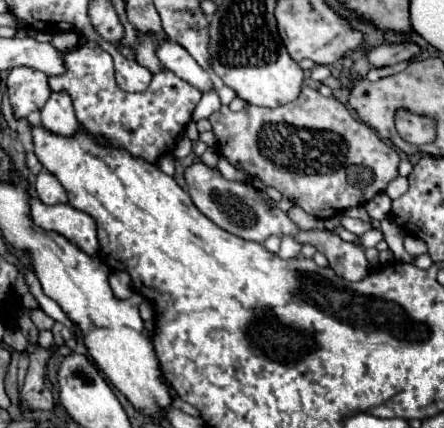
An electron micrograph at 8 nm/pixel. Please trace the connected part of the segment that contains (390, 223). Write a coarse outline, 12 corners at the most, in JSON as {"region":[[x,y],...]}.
{"region":[[391,218],[380,223],[396,261],[413,263],[406,253],[405,233]]}

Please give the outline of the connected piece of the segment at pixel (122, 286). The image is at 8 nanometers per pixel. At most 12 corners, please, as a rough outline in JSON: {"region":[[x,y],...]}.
{"region":[[112,272],[109,284],[117,299],[132,295],[131,279]]}

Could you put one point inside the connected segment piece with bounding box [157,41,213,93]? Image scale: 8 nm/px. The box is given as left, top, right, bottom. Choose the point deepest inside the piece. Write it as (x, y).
(175, 58)

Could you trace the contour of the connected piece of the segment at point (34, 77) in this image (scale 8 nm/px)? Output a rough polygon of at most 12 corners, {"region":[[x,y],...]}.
{"region":[[29,67],[9,71],[7,93],[17,119],[43,109],[47,75]]}

